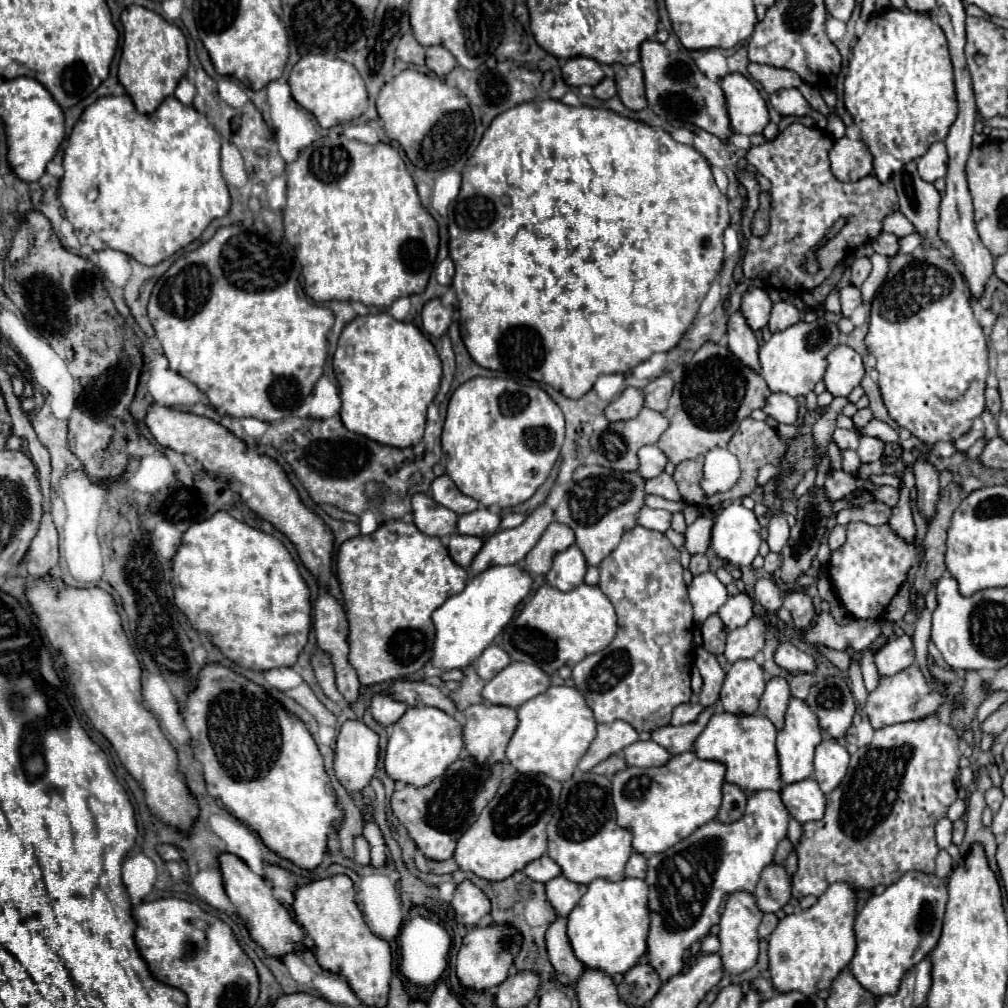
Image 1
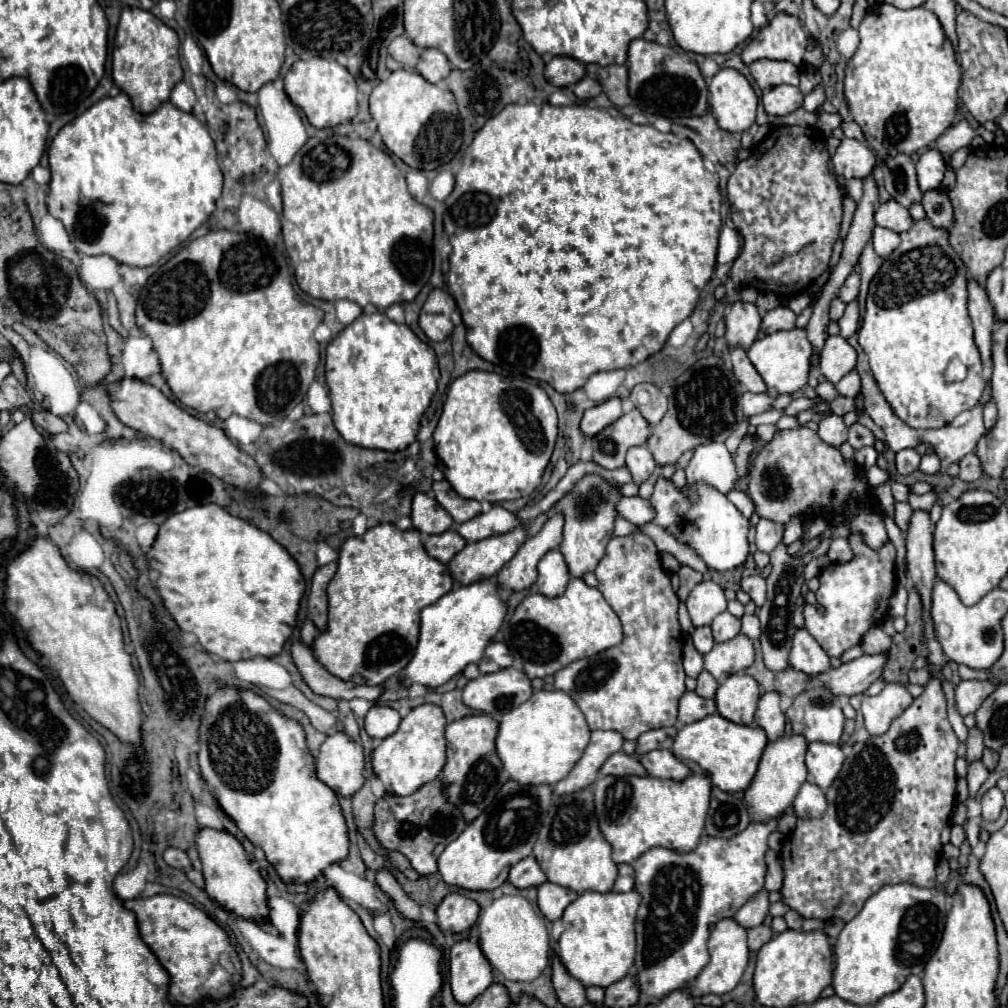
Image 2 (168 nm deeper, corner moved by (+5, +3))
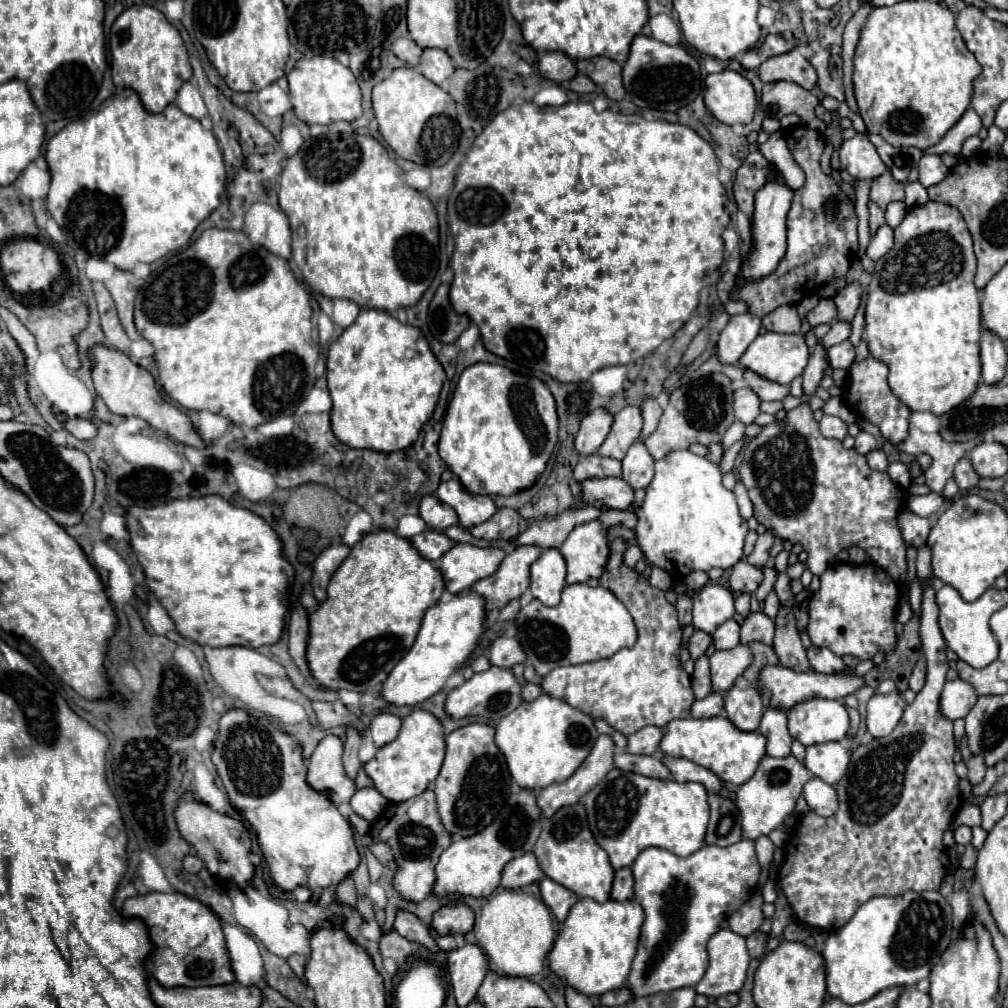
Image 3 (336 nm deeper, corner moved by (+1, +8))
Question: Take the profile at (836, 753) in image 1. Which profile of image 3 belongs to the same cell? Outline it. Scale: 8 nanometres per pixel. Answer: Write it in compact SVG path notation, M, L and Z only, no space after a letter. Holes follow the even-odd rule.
M829 741L829 743L807 747L805 767L815 777L835 785L847 773L849 759L851 759L851 753L845 747L845 743Z

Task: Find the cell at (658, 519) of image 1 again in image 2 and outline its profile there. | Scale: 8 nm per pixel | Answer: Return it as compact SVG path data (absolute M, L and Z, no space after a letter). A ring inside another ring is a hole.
M623 496L617 504L617 512L621 518L625 518L637 526L653 522L653 518L655 518L655 510L653 510L651 502L645 498L639 498L639 496L633 496L633 498Z

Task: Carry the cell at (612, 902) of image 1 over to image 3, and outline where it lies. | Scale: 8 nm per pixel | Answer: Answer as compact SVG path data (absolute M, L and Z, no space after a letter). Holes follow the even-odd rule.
M579 899L565 919L547 957L549 967L577 993L583 993L587 997L621 989L637 951L641 925L643 909L637 905L637 901L619 903L609 899L605 903L597 903L593 899Z

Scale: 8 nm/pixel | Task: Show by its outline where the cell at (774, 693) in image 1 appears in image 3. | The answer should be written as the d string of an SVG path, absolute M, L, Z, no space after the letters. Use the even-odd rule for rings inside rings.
M767 709L761 719L759 733L765 735L765 739L767 739L769 757L789 757L791 755L793 739L789 737L789 731L787 731L785 713L781 713L779 709Z

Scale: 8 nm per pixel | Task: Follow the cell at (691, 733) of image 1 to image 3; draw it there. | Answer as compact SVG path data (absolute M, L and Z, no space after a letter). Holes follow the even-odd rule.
M643 727L637 733L627 737L627 753L655 755L661 737L663 737L663 729L661 727Z

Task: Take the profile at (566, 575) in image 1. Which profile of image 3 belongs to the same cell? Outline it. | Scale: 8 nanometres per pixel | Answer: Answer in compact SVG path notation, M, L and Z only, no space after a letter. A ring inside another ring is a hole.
M547 549L531 565L531 593L543 605L553 607L559 603L565 587L565 559L559 549Z

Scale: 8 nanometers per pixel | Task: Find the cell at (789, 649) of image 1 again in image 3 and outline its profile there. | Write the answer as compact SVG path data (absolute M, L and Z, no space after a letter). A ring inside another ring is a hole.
M811 647L807 651L807 657L811 661L811 667L817 673L825 673L825 675L833 675L833 673L843 673L847 671L847 665L843 663L841 657L837 657L835 653L831 653L829 649L821 649L821 647Z

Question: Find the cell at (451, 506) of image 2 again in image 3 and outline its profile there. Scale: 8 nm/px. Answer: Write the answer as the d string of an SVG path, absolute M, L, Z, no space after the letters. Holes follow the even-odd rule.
M459 479L443 481L435 493L443 503L453 507L459 515L459 523L465 529L471 529L483 521L487 521L495 511L497 505L487 495L475 495L467 491Z

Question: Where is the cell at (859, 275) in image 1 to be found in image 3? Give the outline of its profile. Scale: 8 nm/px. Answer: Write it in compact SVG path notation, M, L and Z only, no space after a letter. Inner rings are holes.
M851 283L851 285L843 287L841 293L833 299L835 307L837 307L835 321L847 321L849 323L857 313L859 299L861 299L861 285L859 283Z

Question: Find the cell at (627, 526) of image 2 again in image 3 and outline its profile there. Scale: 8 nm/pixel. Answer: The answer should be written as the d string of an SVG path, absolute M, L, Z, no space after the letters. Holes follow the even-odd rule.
M515 547L509 555L505 555L493 575L471 585L471 591L485 599L487 615L493 609L503 609L509 601L521 597L521 593L529 587L529 567L539 555L539 547Z

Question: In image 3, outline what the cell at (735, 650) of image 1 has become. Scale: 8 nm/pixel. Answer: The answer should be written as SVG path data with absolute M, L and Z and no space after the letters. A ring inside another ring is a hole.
M737 645L729 651L715 651L711 655L711 687L713 691L729 691L735 679L751 665L751 649L747 645Z

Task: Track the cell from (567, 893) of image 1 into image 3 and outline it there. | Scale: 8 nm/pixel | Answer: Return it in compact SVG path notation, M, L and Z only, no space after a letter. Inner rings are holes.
M545 877L541 883L539 883L539 889L541 889L541 899L545 901L545 905L551 909L551 913L555 915L555 919L559 923L565 921L569 909L577 903L577 895L569 889L565 889L563 885L551 881L549 877Z

